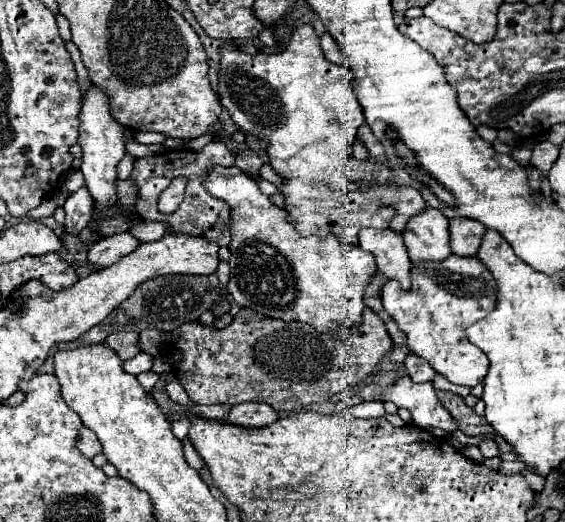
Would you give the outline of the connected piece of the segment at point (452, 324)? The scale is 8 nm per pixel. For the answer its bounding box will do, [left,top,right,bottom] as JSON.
[381,254,495,388]

